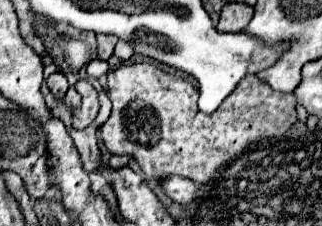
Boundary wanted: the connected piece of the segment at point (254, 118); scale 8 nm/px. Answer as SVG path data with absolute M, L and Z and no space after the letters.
M133 63L111 71L107 77L107 87L109 99L113 103L111 117L101 127L101 137L107 151L111 155L133 157L143 167L143 173L155 181L167 179L171 175L181 175L197 183L211 183L213 177L229 165L229 161L235 161L235 157L245 155L253 145L283 137L297 121L293 95L273 91L255 75L243 77L235 91L213 115L205 115L199 111L197 89L189 81L165 73L153 63Z

